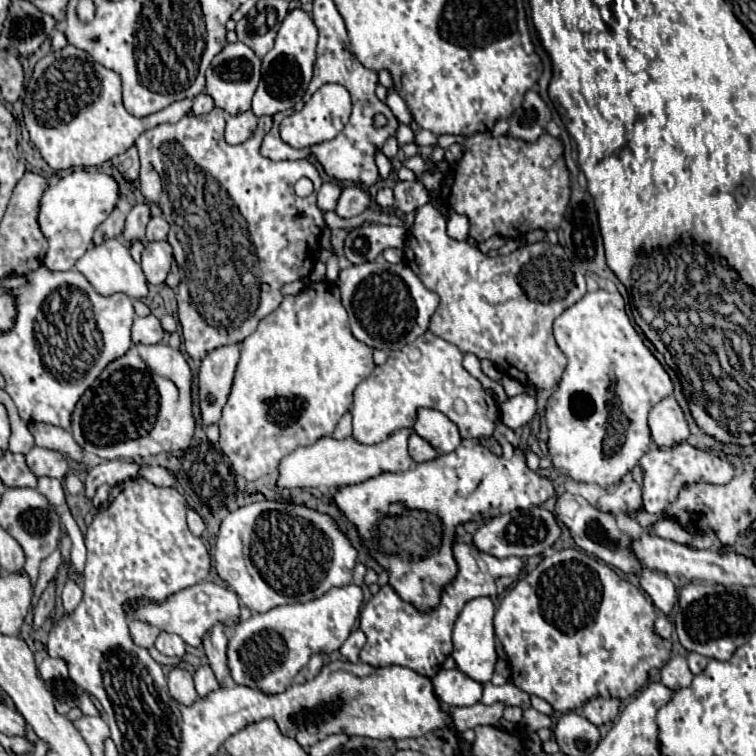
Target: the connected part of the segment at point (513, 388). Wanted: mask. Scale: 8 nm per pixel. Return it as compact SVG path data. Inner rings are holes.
M506 375L500 383L504 385L504 391L506 391L508 397L513 397L520 394L520 391L524 390L524 386L519 381L512 377L508 377L508 375Z

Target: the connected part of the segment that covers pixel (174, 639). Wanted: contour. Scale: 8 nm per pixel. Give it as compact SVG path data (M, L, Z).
M160 631L154 647L162 655L168 655L168 657L184 657L184 653L186 653L186 643L178 635L166 633L166 631Z

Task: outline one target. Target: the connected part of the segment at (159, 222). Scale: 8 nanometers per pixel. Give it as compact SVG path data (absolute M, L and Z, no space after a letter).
M152 217L146 227L146 241L162 241L168 235L168 223L164 217Z

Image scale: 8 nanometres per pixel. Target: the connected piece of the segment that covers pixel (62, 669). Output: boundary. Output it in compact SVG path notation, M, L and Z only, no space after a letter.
M46 657L38 669L40 669L42 679L62 679L62 681L68 679L68 665L64 659Z

